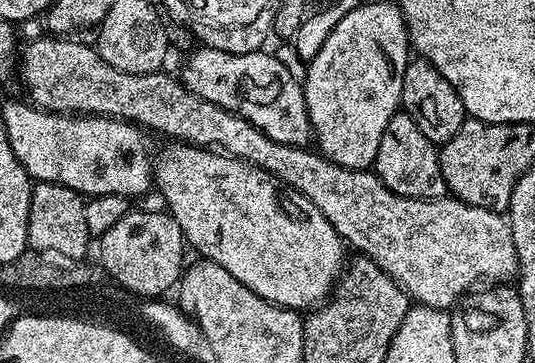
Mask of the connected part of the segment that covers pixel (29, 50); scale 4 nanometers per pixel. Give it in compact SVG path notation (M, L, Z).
M61 35L44 36L35 38L19 53L19 77L21 73L21 81L29 92L28 100L37 108L46 113L96 115L116 117L118 121L132 121L138 127L154 129L169 137L165 139L208 147L266 169L311 199L311 203L323 211L331 227L335 227L346 246L353 248L354 245L360 256L369 257L376 265L383 267L383 271L387 271L387 275L391 275L391 279L395 279L395 283L399 283L399 287L403 287L416 304L449 311L474 287L482 283L509 283L517 277L515 239L511 239L509 222L502 214L468 205L449 195L438 197L435 201L420 201L414 197L395 195L395 191L388 189L377 178L376 172L345 169L328 161L312 148L275 143L275 139L271 139L250 121L223 107L215 107L215 103L207 103L207 99L199 99L199 95L186 89L176 76L168 77L165 71L120 73L100 57L92 44L84 45L81 41L73 41L77 39L66 39Z

